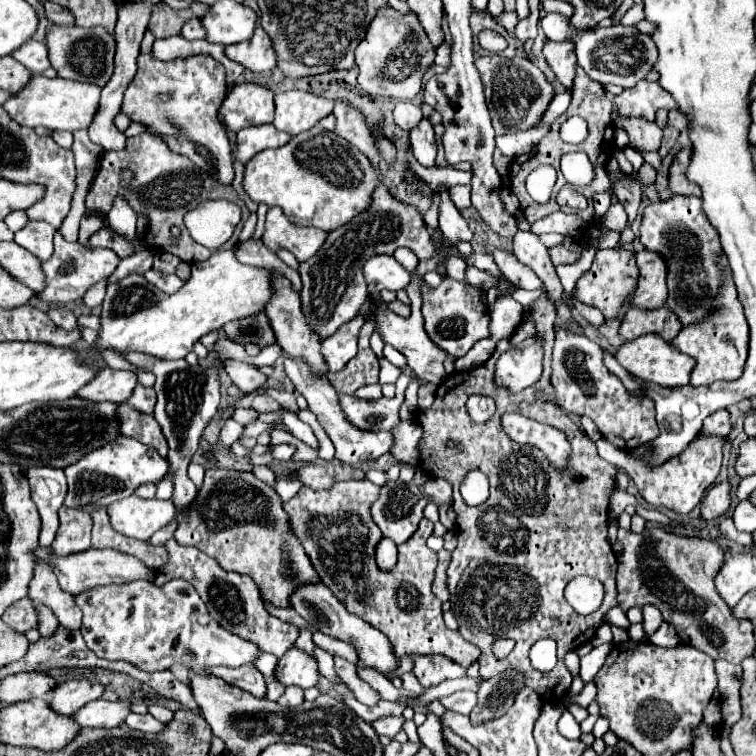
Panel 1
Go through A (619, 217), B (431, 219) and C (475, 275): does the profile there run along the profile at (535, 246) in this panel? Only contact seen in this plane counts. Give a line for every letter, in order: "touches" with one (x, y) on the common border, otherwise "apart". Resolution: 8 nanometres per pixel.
A: apart
B: apart
C: apart

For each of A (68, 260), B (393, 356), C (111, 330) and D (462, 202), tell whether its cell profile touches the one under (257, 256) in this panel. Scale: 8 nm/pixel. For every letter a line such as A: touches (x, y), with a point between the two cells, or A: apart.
A: apart
B: apart
C: touches (246, 264)
D: apart

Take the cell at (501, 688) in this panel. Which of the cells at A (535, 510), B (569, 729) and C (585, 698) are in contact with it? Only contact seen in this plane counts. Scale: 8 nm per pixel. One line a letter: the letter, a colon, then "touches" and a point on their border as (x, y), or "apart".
A: touches (506, 670)
B: apart
C: apart

